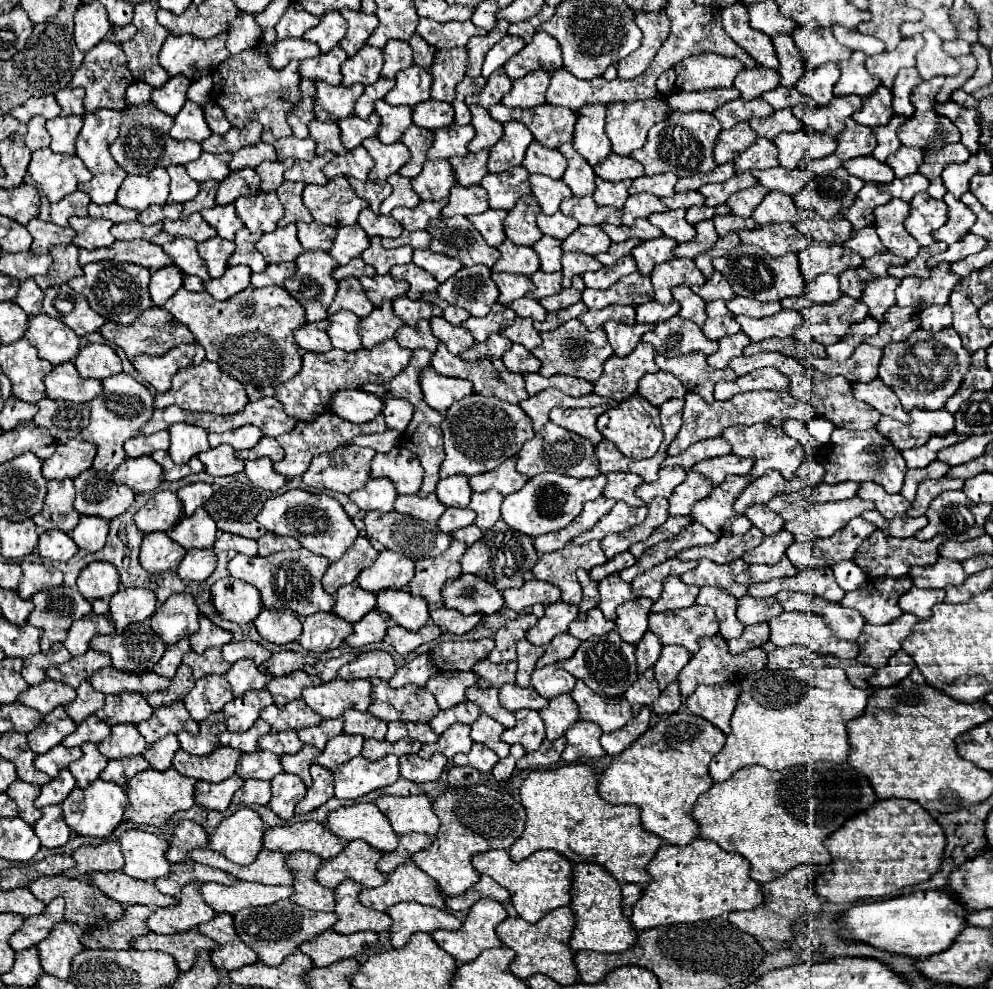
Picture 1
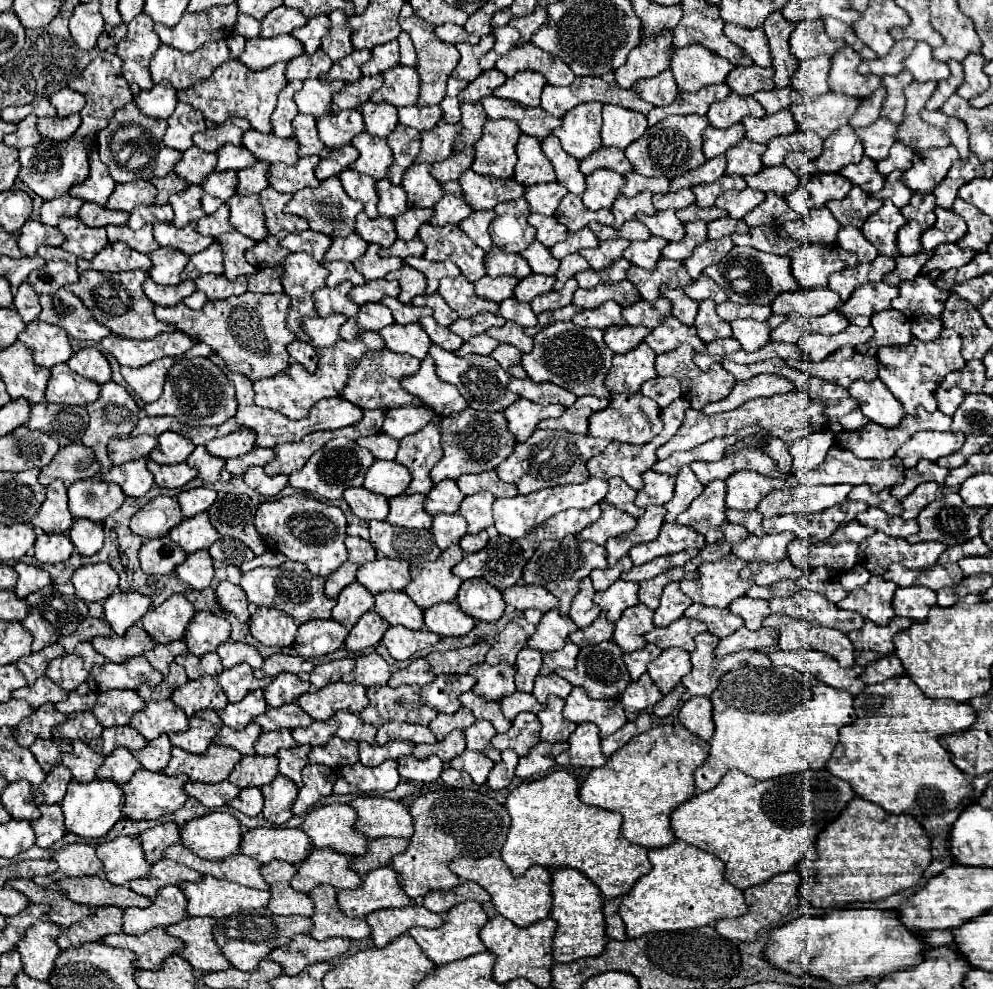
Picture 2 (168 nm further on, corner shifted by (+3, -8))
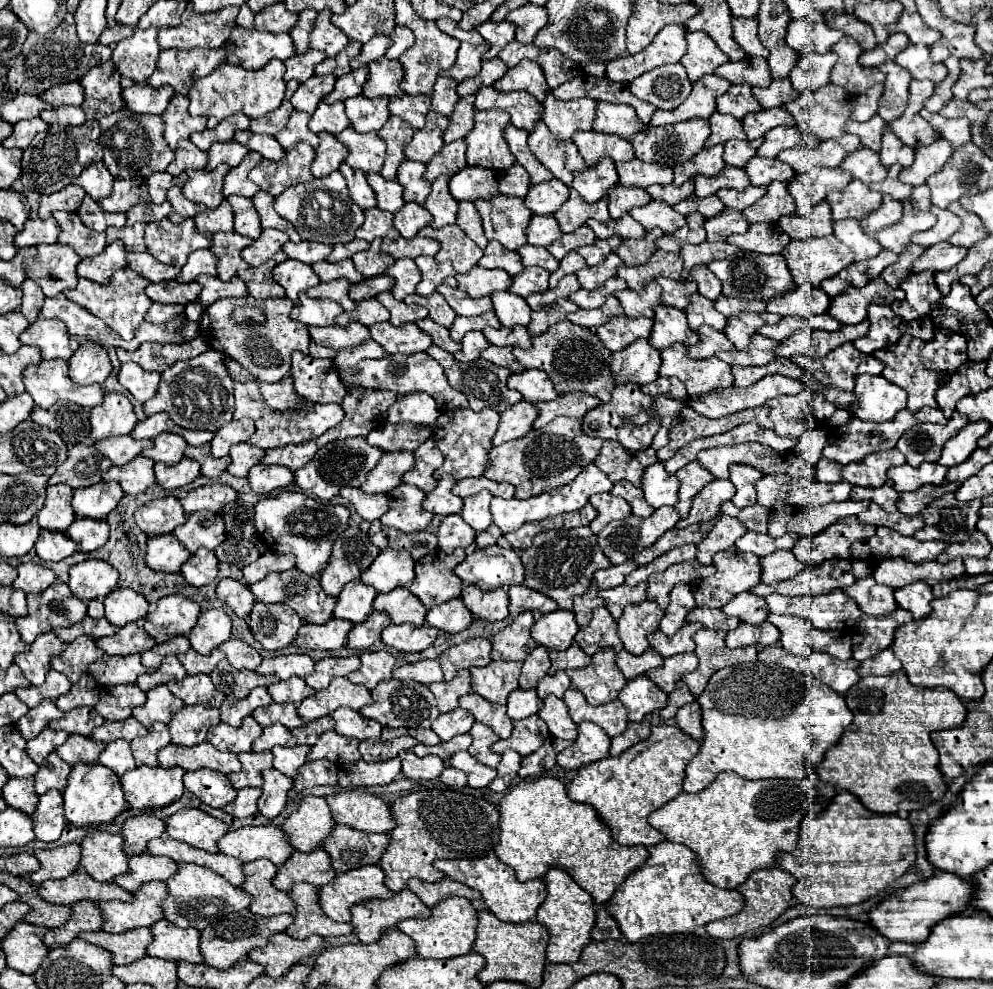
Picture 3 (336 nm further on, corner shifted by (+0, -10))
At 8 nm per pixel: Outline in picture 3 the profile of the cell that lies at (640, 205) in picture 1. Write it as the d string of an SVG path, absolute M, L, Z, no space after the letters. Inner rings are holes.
M616 186L610 196L608 196L608 202L610 202L610 216L612 218L622 218L626 212L630 212L630 208L634 206L646 206L650 202L650 194L646 194L646 190L638 190L638 188L622 188L622 186Z

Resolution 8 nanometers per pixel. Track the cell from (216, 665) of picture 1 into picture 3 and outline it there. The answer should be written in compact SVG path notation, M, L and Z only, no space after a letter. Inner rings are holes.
M190 648L190 652L182 654L178 660L186 668L188 674L210 674L216 668L216 664L220 660L224 660L224 654L216 648L216 650L212 650L210 656L202 656Z

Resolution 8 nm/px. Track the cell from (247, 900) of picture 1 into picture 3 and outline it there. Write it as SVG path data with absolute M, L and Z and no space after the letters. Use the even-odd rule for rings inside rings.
M182 862L178 866L180 866L180 870L170 880L166 880L166 886L168 886L170 894L168 894L168 898L162 906L166 920L170 920L172 924L176 924L180 928L204 930L214 920L222 918L222 914L240 912L240 910L250 908L252 896L246 890L226 882L220 874L216 874L216 872L212 872L204 866L186 864L186 862Z

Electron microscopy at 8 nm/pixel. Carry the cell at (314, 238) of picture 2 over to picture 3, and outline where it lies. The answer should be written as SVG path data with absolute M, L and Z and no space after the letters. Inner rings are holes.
M302 240L298 244L294 242L286 242L282 246L282 250L288 254L288 258L294 258L294 260L300 260L304 264L314 264L318 260L326 260L332 246L330 244L320 244L320 242L308 242L308 240Z

